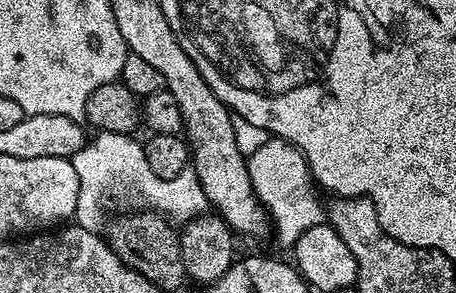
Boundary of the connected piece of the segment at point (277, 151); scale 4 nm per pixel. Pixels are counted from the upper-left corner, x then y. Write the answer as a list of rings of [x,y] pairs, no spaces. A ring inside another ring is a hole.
[[[270,137],[266,141],[248,155],[247,166],[256,196],[265,205],[270,219],[276,222],[277,212],[301,212],[303,232],[311,226],[326,223],[327,212],[313,194],[313,179],[305,156],[287,140]]]

